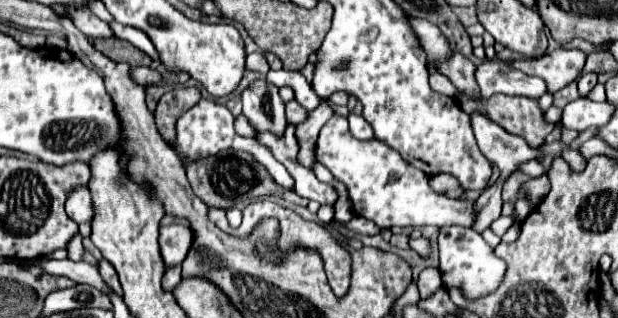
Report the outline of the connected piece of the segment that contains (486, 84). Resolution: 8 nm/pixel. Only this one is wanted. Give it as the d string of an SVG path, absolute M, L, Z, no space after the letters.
M484 62L476 68L476 82L482 90L484 98L492 94L508 94L508 96L526 96L526 98L540 98L548 92L546 82L536 76L528 76L510 64L504 62Z

